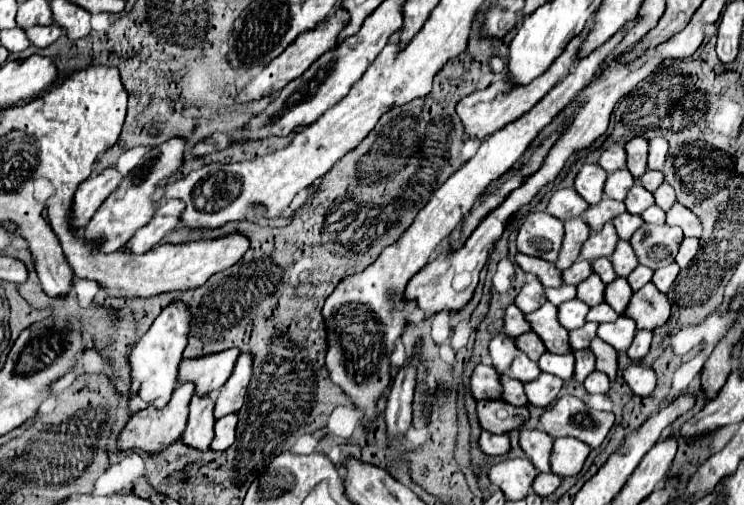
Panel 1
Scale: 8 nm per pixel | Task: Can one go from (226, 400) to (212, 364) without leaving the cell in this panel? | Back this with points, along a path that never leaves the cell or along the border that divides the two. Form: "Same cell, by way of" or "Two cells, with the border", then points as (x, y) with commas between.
Two cells, with the border (213, 396), (216, 392), (219, 392), (219, 389), (223, 388), (231, 373), (233, 373), (235, 363), (240, 354)

